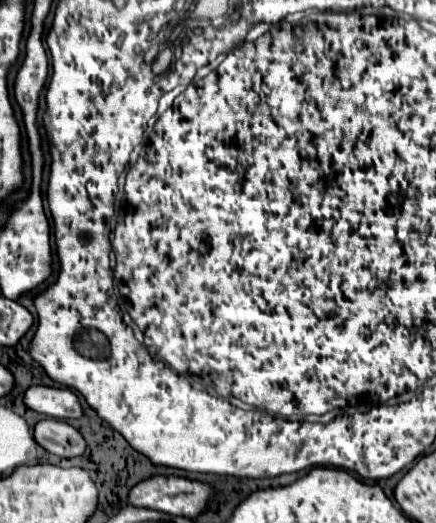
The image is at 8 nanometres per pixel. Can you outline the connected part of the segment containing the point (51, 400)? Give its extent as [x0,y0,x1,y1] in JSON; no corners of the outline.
[24,386,84,420]

